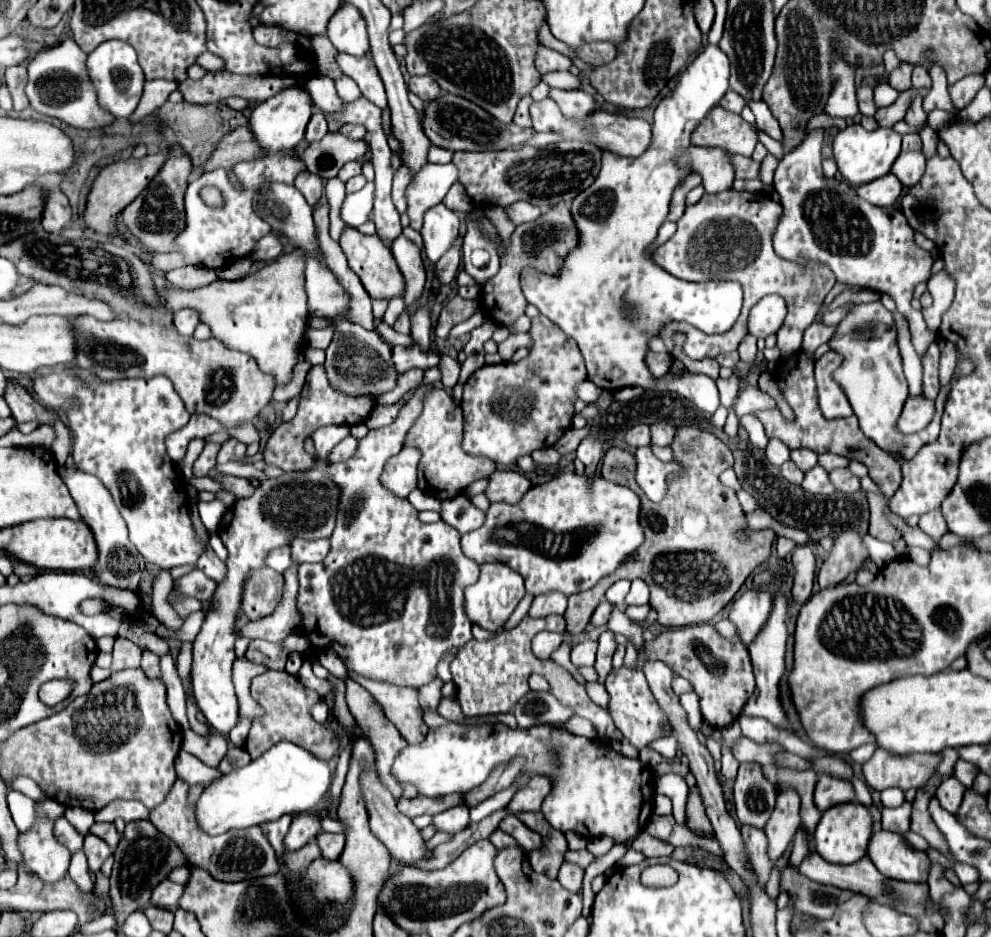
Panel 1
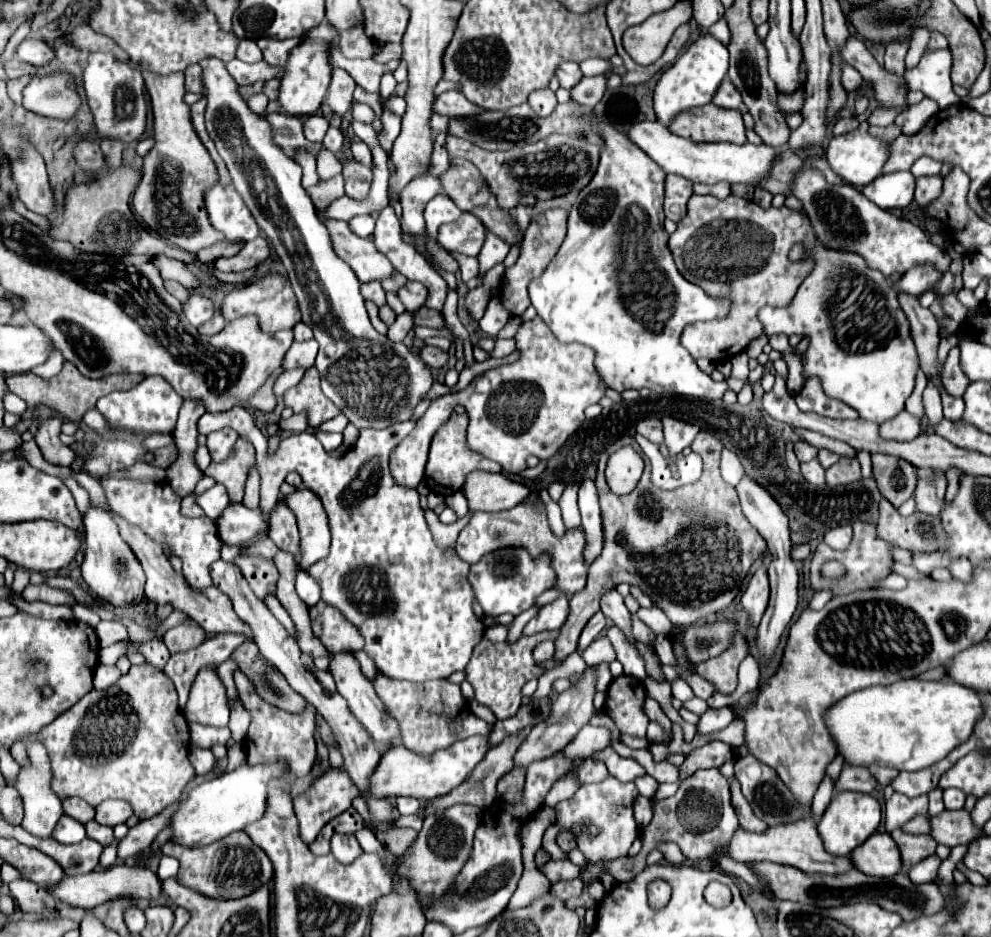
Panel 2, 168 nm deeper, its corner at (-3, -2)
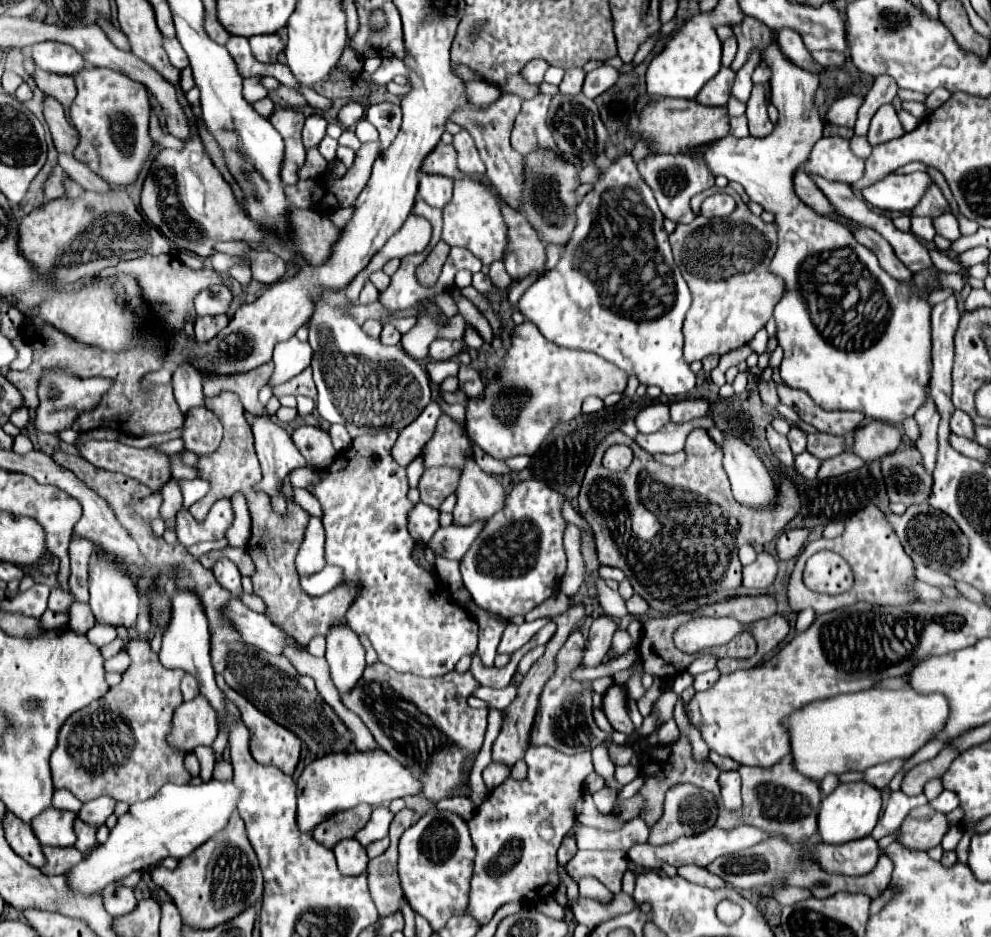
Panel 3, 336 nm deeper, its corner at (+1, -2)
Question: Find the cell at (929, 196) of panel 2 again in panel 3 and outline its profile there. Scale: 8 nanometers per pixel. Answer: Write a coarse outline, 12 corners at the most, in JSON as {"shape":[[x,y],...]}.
{"shape":[[935,183],[927,187],[913,215],[949,213],[947,199]]}

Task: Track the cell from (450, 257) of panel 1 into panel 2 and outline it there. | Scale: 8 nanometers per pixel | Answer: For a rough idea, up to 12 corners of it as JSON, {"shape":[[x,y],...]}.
{"shape":[[473,213],[441,227],[447,251],[477,257],[487,227]]}

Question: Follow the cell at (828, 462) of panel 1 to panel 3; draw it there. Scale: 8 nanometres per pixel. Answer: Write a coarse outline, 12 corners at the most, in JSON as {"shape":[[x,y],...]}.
{"shape":[[809,433],[807,451],[819,461],[843,453],[843,437]]}

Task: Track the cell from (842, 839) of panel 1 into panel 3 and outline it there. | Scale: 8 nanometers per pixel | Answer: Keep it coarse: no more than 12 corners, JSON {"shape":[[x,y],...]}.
{"shape":[[841,783],[821,801],[819,835],[841,845],[871,835],[881,793]]}

